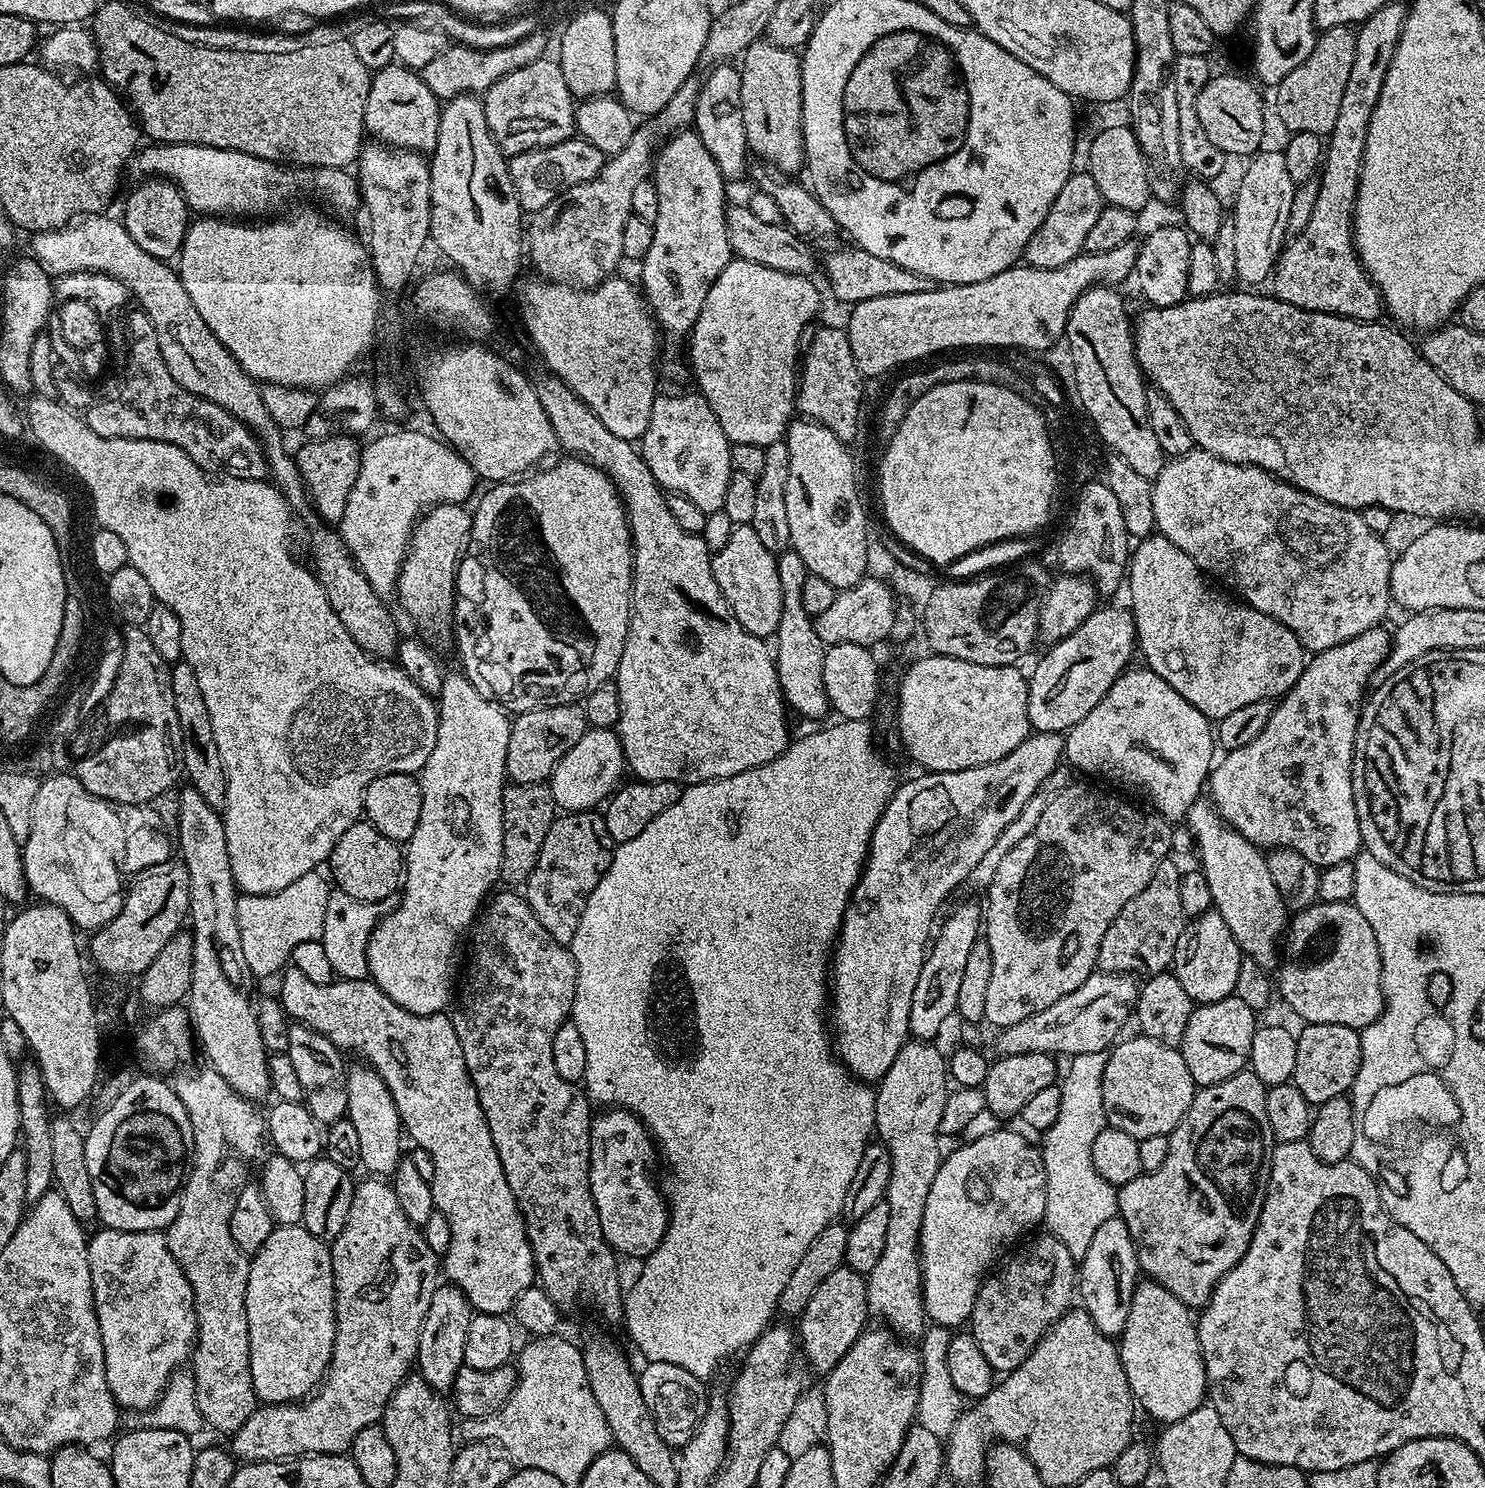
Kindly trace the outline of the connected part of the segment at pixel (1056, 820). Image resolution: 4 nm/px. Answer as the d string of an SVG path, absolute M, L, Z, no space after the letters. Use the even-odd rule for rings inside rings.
M1069 782L1042 810L1042 818L1038 818L1038 826L1002 858L1002 863L998 865L998 870L994 878L989 882L986 889L988 895L988 905L985 903L982 908L982 936L988 941L990 954L994 957L994 971L990 974L990 987L986 993L986 1014L984 1020L992 1023L996 1030L1006 1026L1014 1026L1014 1022L1022 1022L1022 1018L1030 1018L1030 1014L1038 1014L1038 1010L1046 1010L1046 1006L1054 1006L1058 998L1066 998L1066 994L1074 994L1086 978L1090 978L1093 972L1097 971L1098 946L1102 946L1102 934L1110 930L1110 922L1118 918L1118 910L1134 898L1134 894L1139 894L1141 890L1146 890L1150 878L1154 878L1154 870L1158 870L1158 862L1169 859L1172 848L1172 828L1173 825L1167 820L1163 820L1154 810L1143 812L1140 808L1135 808L1132 804L1127 804L1124 800L1119 800L1116 796L1111 796L1108 792L1103 792L1100 788L1091 788L1088 784L1076 784Z

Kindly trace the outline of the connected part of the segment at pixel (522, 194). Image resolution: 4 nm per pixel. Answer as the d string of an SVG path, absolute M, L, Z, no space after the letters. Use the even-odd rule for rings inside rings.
M573 138L558 142L558 146L546 146L538 150L526 150L517 156L507 157L508 173L514 182L516 197L525 213L541 212L554 198L558 198L570 186L578 186L594 178L604 168L605 155L587 140Z

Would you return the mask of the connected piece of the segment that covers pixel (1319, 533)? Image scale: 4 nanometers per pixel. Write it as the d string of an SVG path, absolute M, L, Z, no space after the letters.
M1193 447L1192 451L1181 456L1173 456L1165 463L1161 472L1152 480L1152 498L1156 532L1159 535L1169 539L1174 546L1178 546L1179 550L1190 554L1190 558L1194 558L1201 572L1209 577L1217 576L1226 587L1233 588L1237 592L1235 595L1242 598L1243 603L1282 622L1282 626L1294 630L1298 642L1302 642L1302 646L1309 653L1315 654L1322 650L1330 650L1330 646L1338 646L1366 630L1377 627L1383 621L1380 619L1387 614L1388 607L1393 607L1394 601L1390 590L1393 553L1388 553L1388 548L1384 545L1385 537L1381 533L1370 530L1370 526L1366 526L1363 515L1359 511L1326 502L1314 494L1295 488L1285 480L1279 480L1277 476L1271 476L1270 473L1252 464L1231 464L1214 454L1203 452L1198 447Z

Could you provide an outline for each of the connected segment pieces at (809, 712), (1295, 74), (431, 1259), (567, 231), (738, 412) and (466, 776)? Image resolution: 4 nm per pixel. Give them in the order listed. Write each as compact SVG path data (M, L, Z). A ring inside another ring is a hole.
M785 550L776 556L778 566L778 582L782 582L784 601L782 602L782 618L774 633L774 659L780 689L784 695L784 703L793 713L805 716L808 720L820 720L829 715L830 709L826 698L826 686L822 686L822 662L826 645L822 638L812 629L813 616L806 614L806 606L802 606L802 586L810 575L806 562L798 558L798 554Z
M1339 24L1333 28L1323 29L1317 35L1314 50L1310 50L1306 62L1294 66L1280 84L1275 85L1276 116L1280 124L1288 128L1289 133L1318 134L1321 138L1327 137L1334 130L1334 122L1338 122L1338 105L1342 102L1342 93L1346 91L1346 82L1350 79L1350 66L1354 63L1354 50L1356 49L1356 33L1351 27Z
M364 1178L368 1180L359 1181L354 1190L354 1202L350 1202L350 1215L346 1218L346 1226L342 1226L342 1234L331 1241L330 1251L332 1253L332 1273L334 1274L334 1286L336 1287L336 1333L334 1334L334 1350L328 1363L328 1370L318 1387L307 1398L290 1404L266 1404L258 1406L250 1418L242 1424L237 1432L231 1433L230 1451L237 1461L255 1462L257 1460L282 1460L298 1456L334 1456L344 1454L351 1449L352 1439L358 1434L358 1430L366 1430L379 1425L384 1419L384 1407L390 1402L394 1390L413 1371L420 1331L426 1318L426 1310L430 1310L430 1298L438 1286L438 1257L430 1246L426 1246L426 1238L423 1231L417 1225L406 1218L402 1206L398 1204L398 1194L394 1194L391 1183L384 1178Z
M578 206L570 208L562 218L548 230L526 232L526 256L532 259L537 277L553 284L571 284L573 288L595 288L622 264L622 230L634 215L632 210Z
M734 258L726 266L726 270L718 274L714 286L710 286L710 294L706 294L706 302L702 302L702 314L698 314L696 324L686 340L689 356L687 359L690 361L690 372L696 375L695 387L700 395L706 398L710 410L714 410L726 438L732 444L753 444L765 449L774 441L781 439L788 431L789 423L794 416L792 408L794 412L794 405L798 400L798 357L802 352L800 335L803 334L804 327L815 318L816 311L820 308L820 292L810 281L808 276L788 274L782 270L770 270L766 266L758 266L758 262Z
M460 670L445 675L438 711L438 738L434 750L430 750L430 758L426 758L418 773L422 810L414 834L406 841L402 891L391 911L377 922L365 950L367 975L372 983L395 1004L419 1016L444 1012L449 1007L448 999L454 996L452 975L456 972L460 939L469 935L486 897L493 891L492 883L500 880L504 833L504 810L500 807L500 799L506 783L506 746L510 746L512 729L509 713Z

